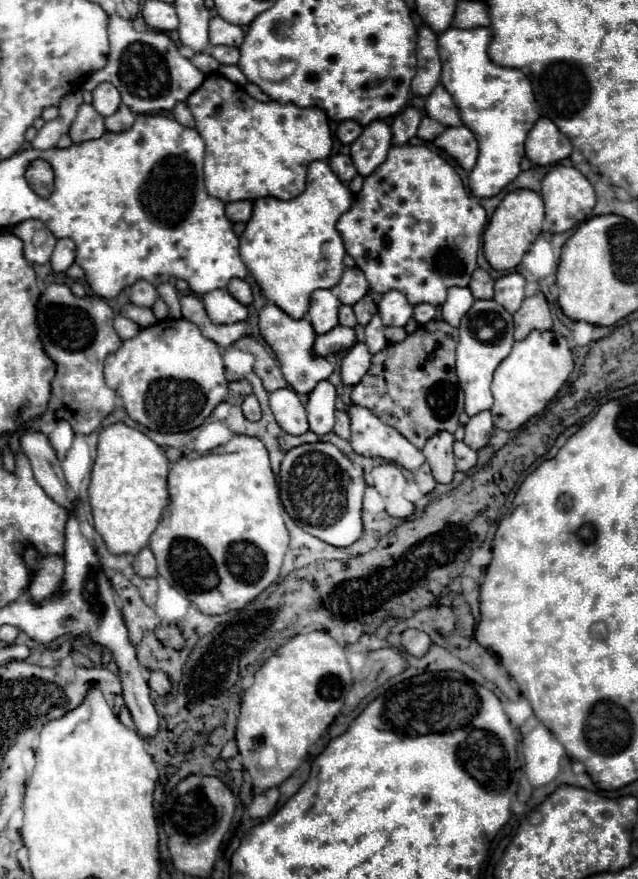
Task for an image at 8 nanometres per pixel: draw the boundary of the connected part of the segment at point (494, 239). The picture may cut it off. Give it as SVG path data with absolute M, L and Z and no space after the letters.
M514 190L504 196L504 200L498 204L496 212L492 214L486 230L484 230L484 256L490 262L494 270L514 270L524 252L530 248L530 244L536 240L536 236L542 232L544 224L544 202L540 194L532 190Z

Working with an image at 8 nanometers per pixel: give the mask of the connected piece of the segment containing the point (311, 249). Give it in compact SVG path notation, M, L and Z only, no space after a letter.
M322 160L308 166L306 190L300 196L286 202L272 196L254 202L252 218L240 236L240 258L260 284L266 300L290 318L300 320L306 316L314 290L330 290L340 282L346 252L336 222L350 206L352 192Z

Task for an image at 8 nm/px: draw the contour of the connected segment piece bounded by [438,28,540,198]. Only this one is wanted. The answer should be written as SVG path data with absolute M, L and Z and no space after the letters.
M448 28L446 32L438 34L438 51L442 60L442 86L448 88L448 92L452 92L462 124L466 128L472 128L480 148L480 156L468 178L468 186L474 198L490 198L500 194L520 174L520 160L524 156L524 140L530 128L534 126L534 122L540 118L530 80L516 68L502 68L492 64L486 52L490 40L492 40L490 28L472 28L472 30Z

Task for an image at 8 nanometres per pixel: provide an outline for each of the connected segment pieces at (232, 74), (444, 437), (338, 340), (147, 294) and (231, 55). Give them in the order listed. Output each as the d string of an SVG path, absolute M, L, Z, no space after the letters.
M221 65L218 73L239 86L244 86L247 79L237 65Z
M438 432L428 440L428 444L422 450L422 454L426 456L426 462L432 468L432 476L440 484L450 484L456 472L452 444L454 444L454 438L450 432Z
M336 326L330 332L316 336L316 344L314 350L320 356L328 356L328 354L336 354L336 352L344 352L348 348L352 348L352 344L356 342L356 334L354 328L344 328L344 326Z
M138 280L130 290L128 290L128 298L132 304L136 306L146 306L150 308L154 304L154 300L158 298L158 292L156 292L156 286L146 282L146 280Z
M212 46L210 54L220 64L238 64L238 60L240 60L240 50L238 48L230 48L230 46Z

